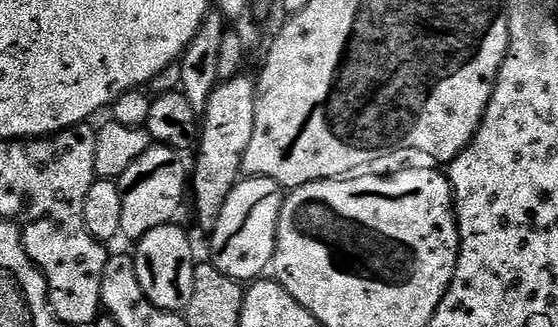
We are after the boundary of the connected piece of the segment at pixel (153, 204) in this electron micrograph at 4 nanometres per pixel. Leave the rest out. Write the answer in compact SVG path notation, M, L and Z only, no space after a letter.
M152 146L153 148L149 148L146 150L145 153L142 154L142 156L138 155L136 159L134 159L133 163L129 165L128 168L124 169L123 176L126 176L129 180L141 180L138 182L137 185L134 186L134 188L125 188L123 192L123 218L121 219L121 231L120 235L122 237L126 236L127 239L133 240L132 242L140 241L142 236L146 236L149 231L151 231L152 228L157 228L160 224L171 224L174 223L178 218L177 211L181 208L181 203L184 202L185 196L187 200L187 193L190 191L191 188L191 164L189 161L189 164L187 161L184 160L182 153L178 151L178 149L170 148L168 146Z

